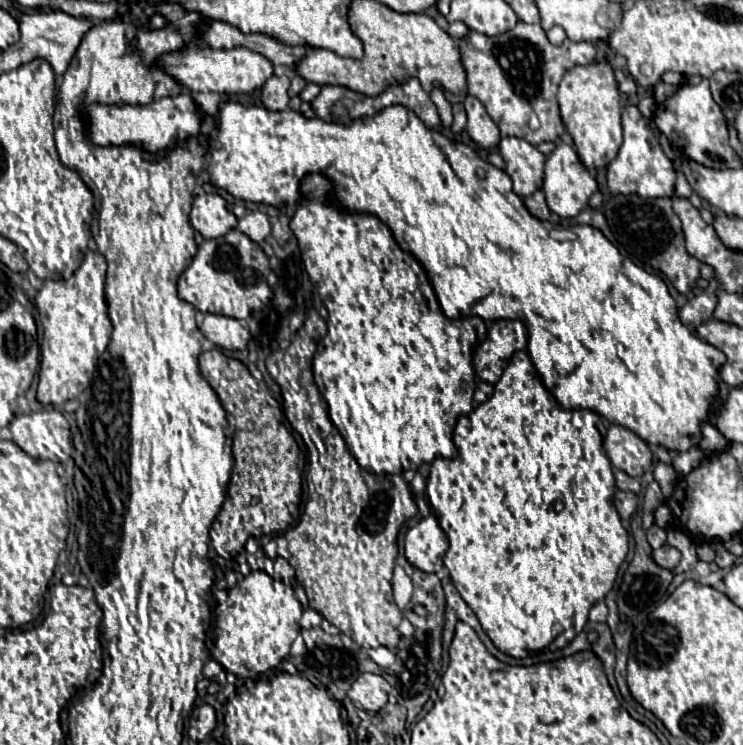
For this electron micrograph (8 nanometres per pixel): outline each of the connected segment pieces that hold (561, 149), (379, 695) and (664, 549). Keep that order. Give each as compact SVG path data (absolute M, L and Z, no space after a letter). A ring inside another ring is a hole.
M559 142L555 152L547 156L545 162L545 182L543 182L543 192L547 198L547 204L551 212L559 214L561 218L573 218L581 210L587 208L587 202L591 194L597 190L597 180L591 176L591 172L581 164L575 148L571 148L565 142Z
M361 674L351 690L347 692L347 696L361 704L363 710L371 710L371 712L379 712L385 704L387 704L387 694L389 694L389 684L383 676L377 674Z
M663 544L661 548L653 550L653 560L655 560L661 568L671 570L671 568L675 568L675 566L679 564L679 560L681 560L681 552L679 552L677 548L669 546L669 544Z

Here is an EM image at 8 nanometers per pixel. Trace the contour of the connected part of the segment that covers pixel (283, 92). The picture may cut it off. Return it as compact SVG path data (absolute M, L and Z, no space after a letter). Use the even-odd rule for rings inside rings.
M271 76L263 90L261 90L261 102L267 110L273 110L273 112L279 112L279 110L285 110L287 104L289 104L289 96L287 96L287 90L289 90L289 78L287 76Z

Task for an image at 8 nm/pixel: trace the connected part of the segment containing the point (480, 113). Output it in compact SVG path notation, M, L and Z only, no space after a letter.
M467 96L463 106L467 112L467 134L471 136L471 140L479 148L487 148L487 150L495 148L501 136L499 136L499 128L485 112L485 106L475 96Z

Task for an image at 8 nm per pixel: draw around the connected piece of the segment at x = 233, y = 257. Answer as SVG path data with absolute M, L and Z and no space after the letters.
M233 228L225 236L205 240L199 246L197 256L179 278L179 296L203 314L211 312L231 318L247 318L252 313L249 302L253 296L273 298L271 288L265 284L269 272L269 258L263 248Z

